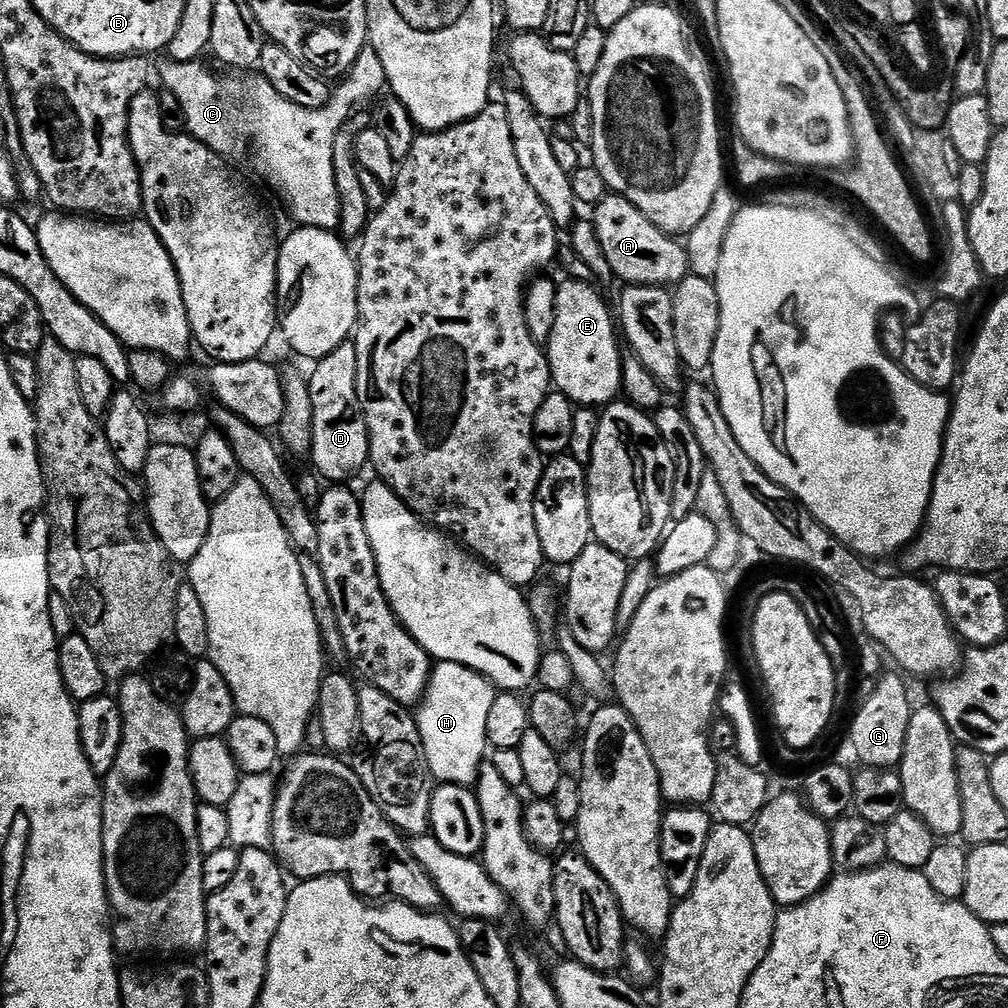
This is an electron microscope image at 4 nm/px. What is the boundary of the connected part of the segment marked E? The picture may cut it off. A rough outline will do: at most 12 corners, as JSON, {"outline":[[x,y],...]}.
{"outline":[[557,287],[546,345],[555,391],[607,406],[624,386],[613,309]]}

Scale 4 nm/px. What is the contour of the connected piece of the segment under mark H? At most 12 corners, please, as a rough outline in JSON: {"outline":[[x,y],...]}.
{"outline":[[433,667],[414,712],[433,781],[475,785],[497,695]]}

